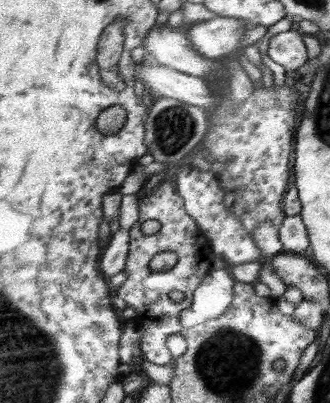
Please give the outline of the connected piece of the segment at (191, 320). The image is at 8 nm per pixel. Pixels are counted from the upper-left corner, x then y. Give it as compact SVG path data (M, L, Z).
M228 268L212 269L195 289L192 305L180 314L181 325L192 328L227 312L232 303L235 280Z

